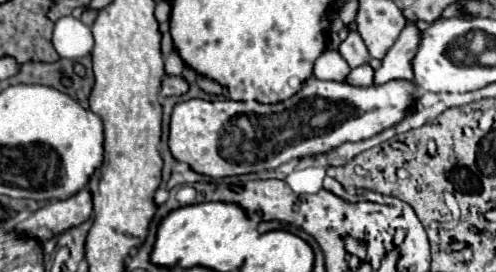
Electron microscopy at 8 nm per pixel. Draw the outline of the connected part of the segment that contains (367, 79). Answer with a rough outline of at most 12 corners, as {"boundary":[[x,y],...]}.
{"boundary":[[353,68],[345,82],[353,86],[371,86],[373,68]]}

